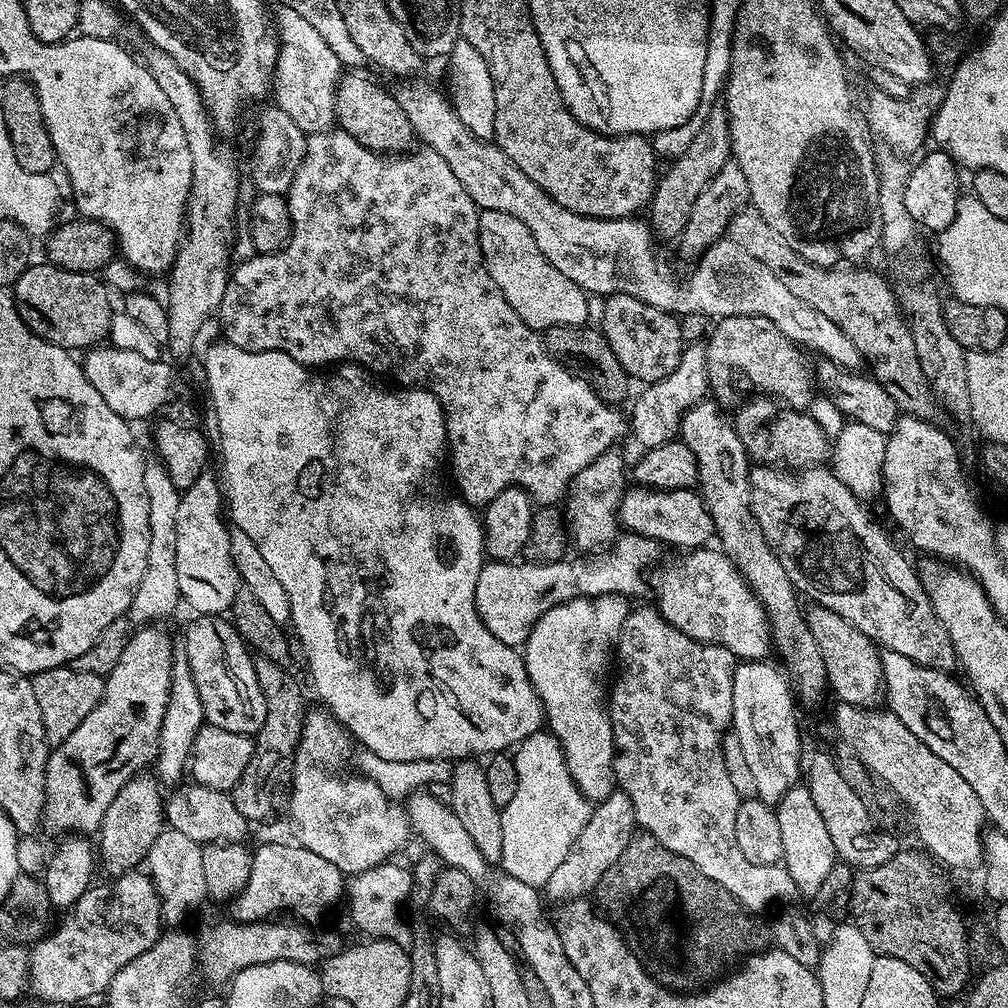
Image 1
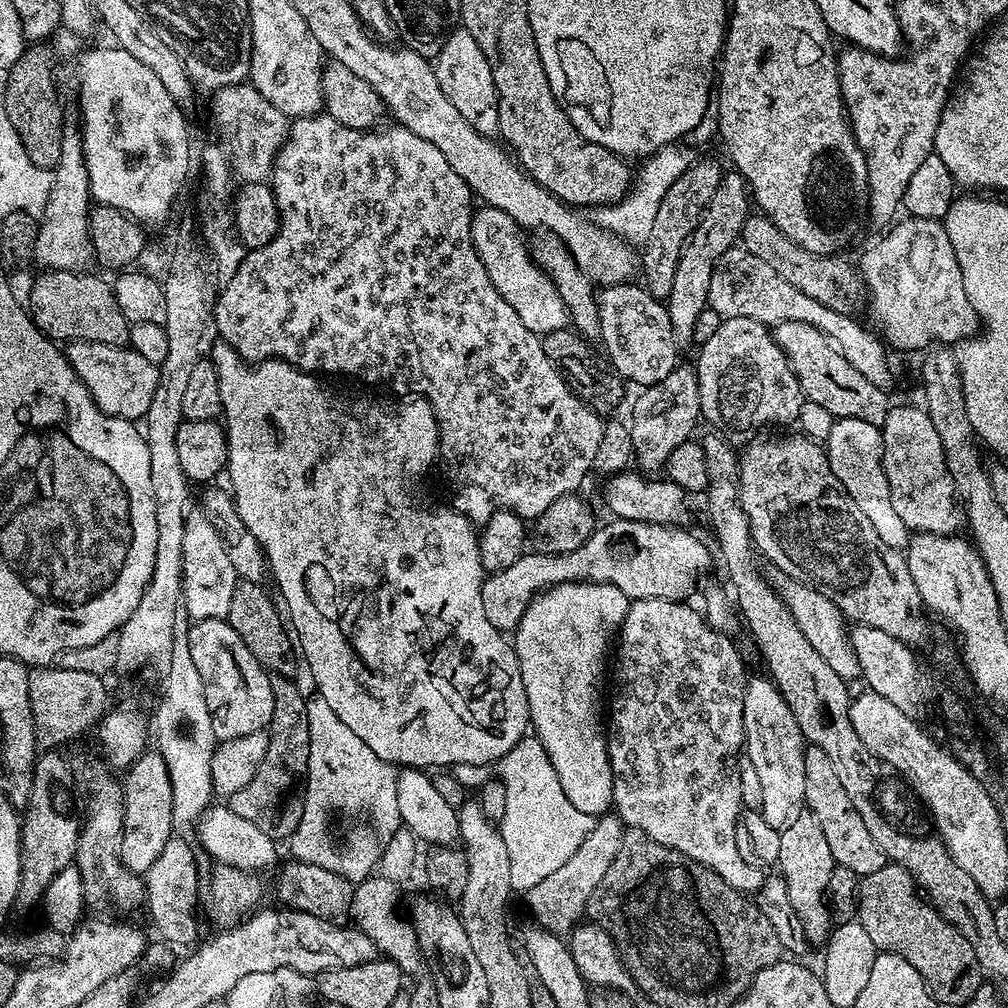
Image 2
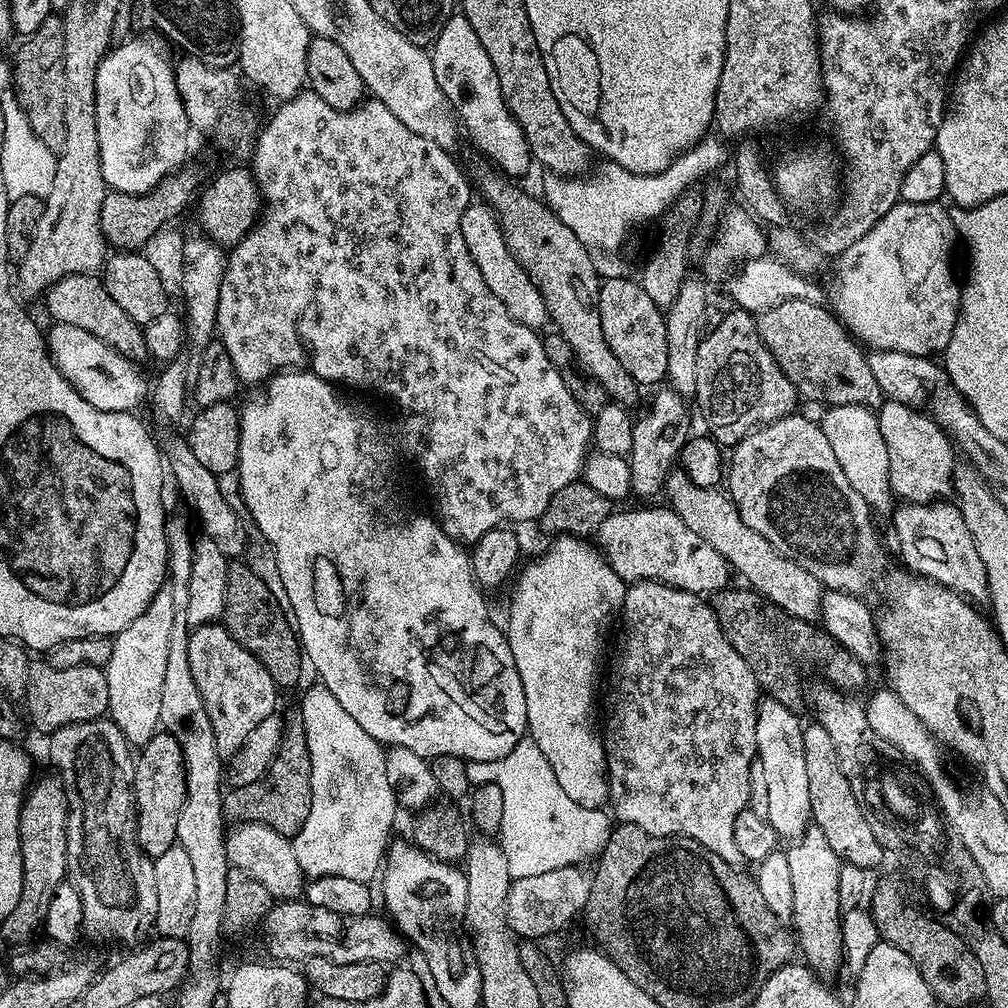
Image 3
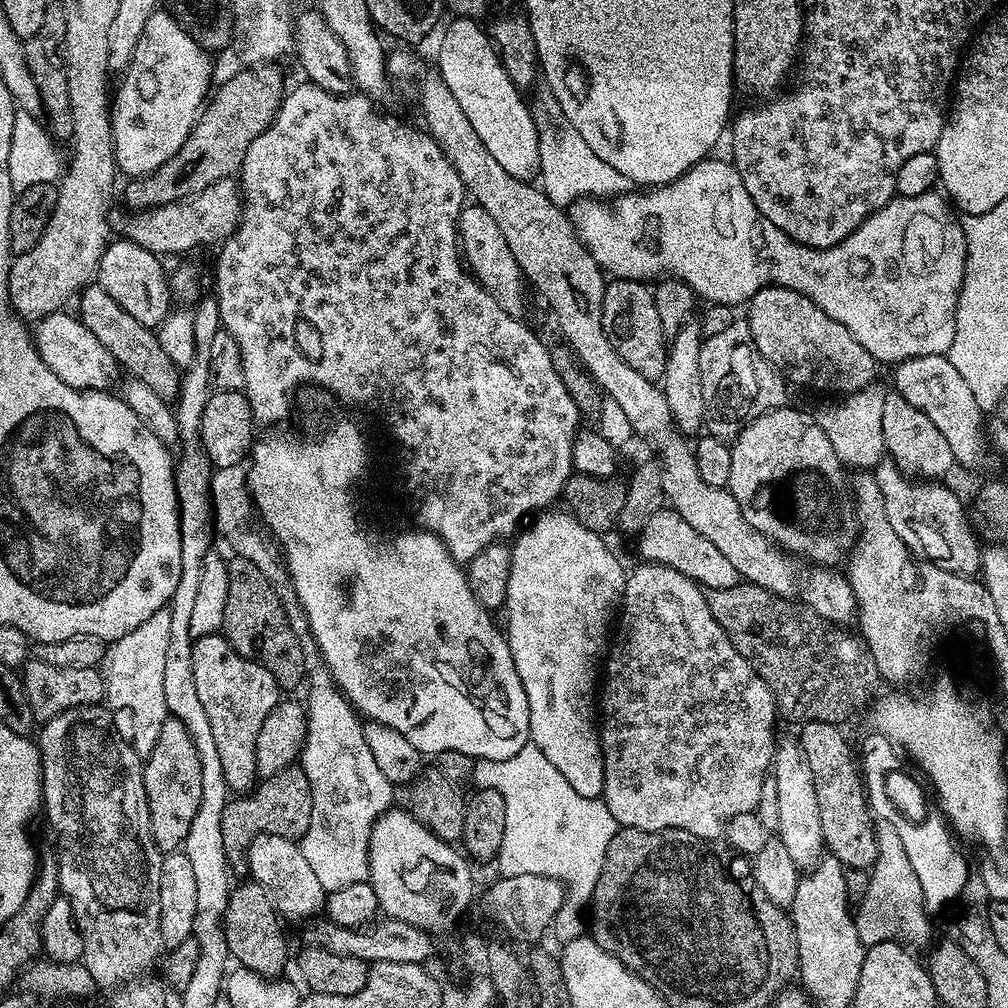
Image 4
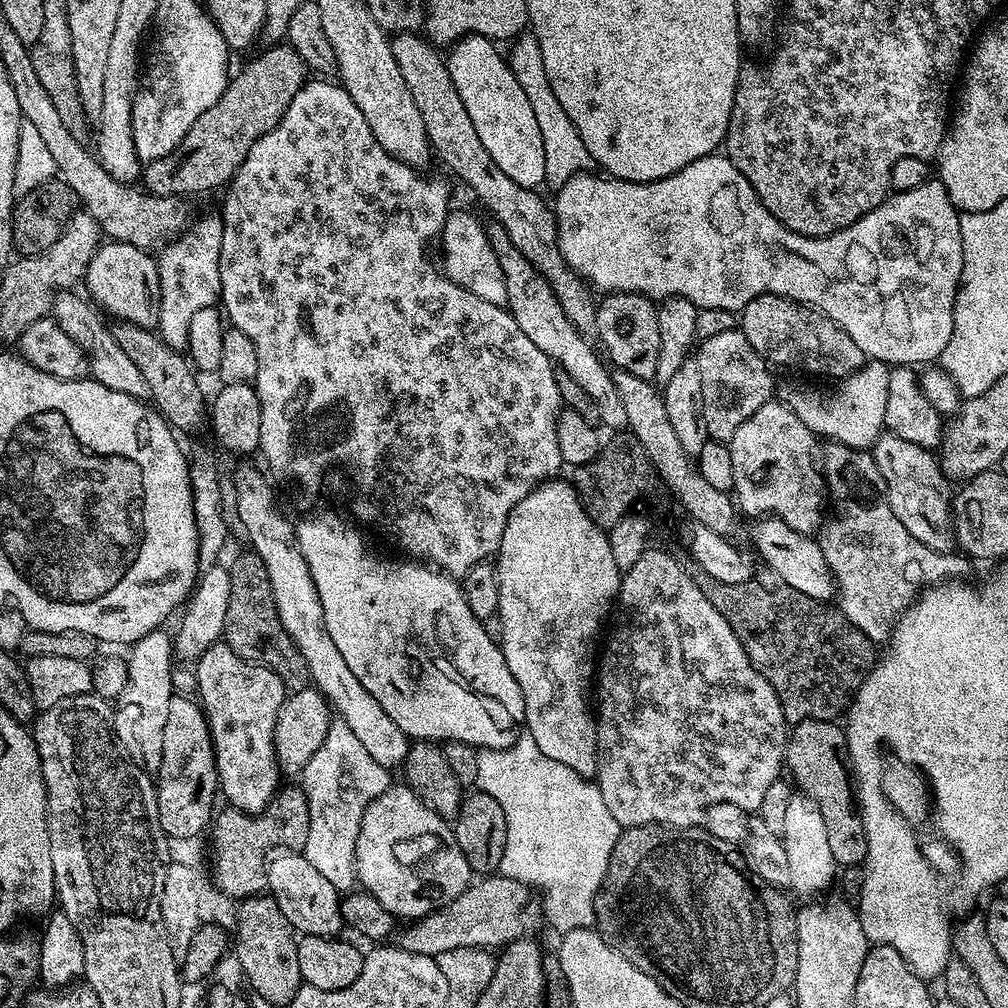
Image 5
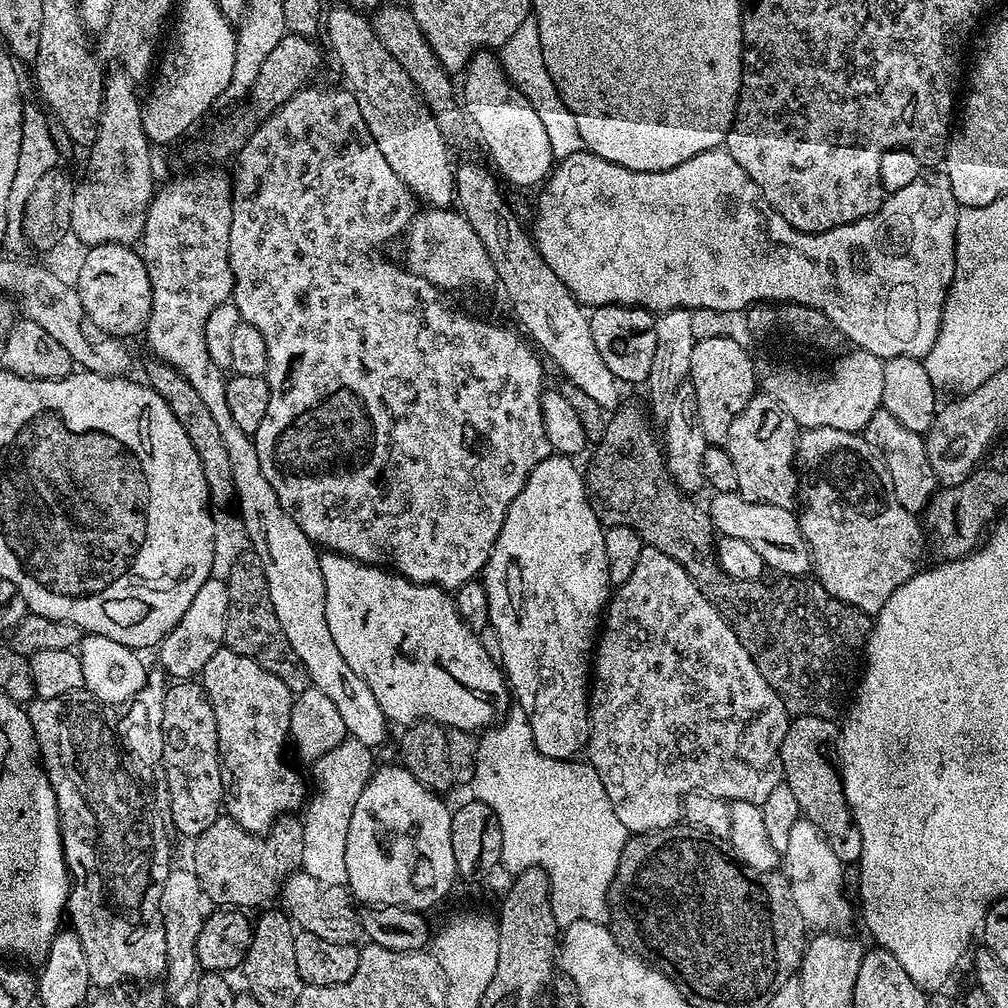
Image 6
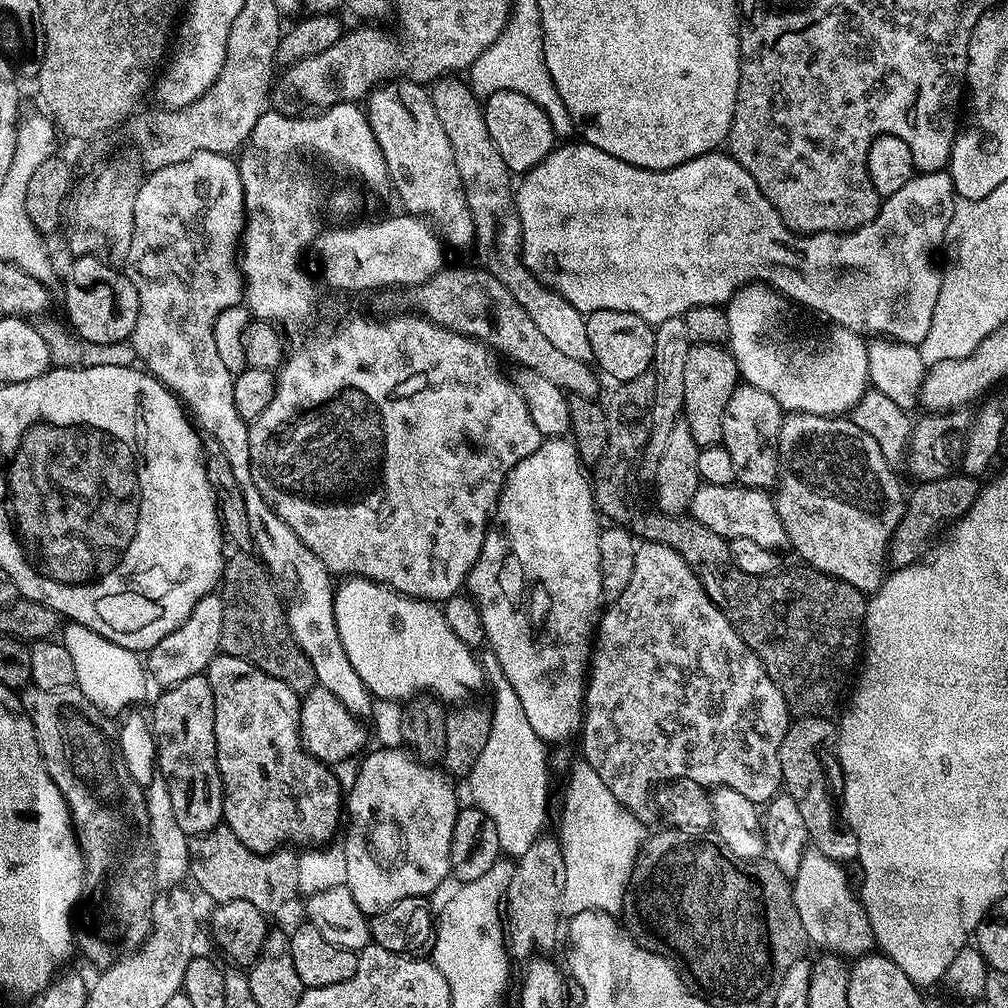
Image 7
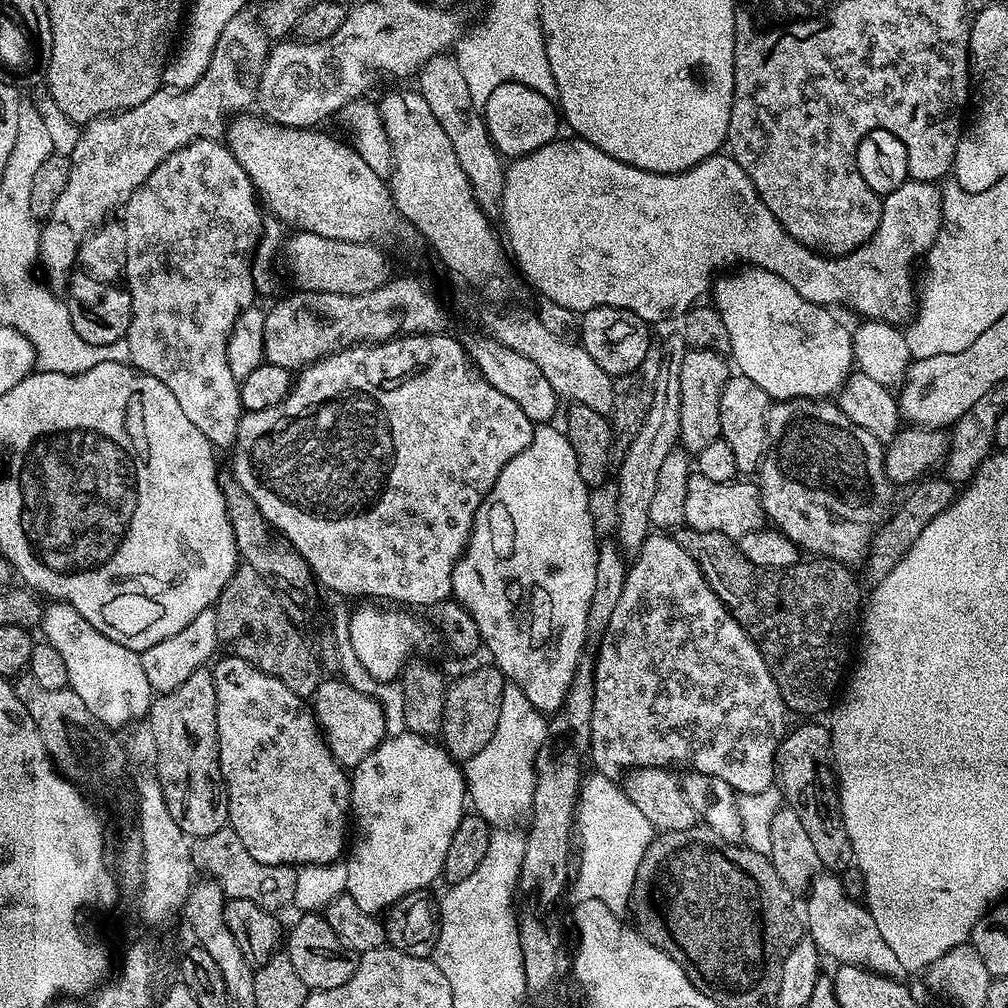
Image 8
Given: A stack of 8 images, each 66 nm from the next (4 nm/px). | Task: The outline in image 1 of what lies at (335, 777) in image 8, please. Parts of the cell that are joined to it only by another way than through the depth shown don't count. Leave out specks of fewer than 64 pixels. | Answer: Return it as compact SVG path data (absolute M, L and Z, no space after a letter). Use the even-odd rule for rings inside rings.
M200 614L196 621L182 633L186 658L190 662L190 674L194 674L194 686L198 686L198 698L202 698L202 710L207 723L215 728L230 730L234 734L255 737L262 722L266 722L266 698L262 686L258 686L256 662L244 639L231 619L220 614Z

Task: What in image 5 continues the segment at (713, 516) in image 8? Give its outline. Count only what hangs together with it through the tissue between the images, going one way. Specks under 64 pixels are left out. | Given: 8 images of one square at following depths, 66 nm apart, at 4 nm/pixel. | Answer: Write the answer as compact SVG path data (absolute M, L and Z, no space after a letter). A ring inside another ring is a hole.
M774 515L757 519L752 528L752 540L761 558L777 576L781 585L798 590L815 600L831 601L837 595L836 578L822 554L819 543L811 535L786 526ZM832 596L832 597L831 597Z

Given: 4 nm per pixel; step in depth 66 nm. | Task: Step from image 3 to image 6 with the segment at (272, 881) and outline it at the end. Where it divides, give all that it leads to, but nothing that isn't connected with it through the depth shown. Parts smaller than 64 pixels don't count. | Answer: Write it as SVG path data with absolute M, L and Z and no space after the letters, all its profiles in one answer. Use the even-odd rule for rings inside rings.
M297 870L291 873L282 885L283 900L283 911L292 917L297 929L318 934L318 938L326 938L326 942L356 944L361 939L358 908L352 893L345 885L327 885L326 882L320 882L318 878L311 877L303 870Z

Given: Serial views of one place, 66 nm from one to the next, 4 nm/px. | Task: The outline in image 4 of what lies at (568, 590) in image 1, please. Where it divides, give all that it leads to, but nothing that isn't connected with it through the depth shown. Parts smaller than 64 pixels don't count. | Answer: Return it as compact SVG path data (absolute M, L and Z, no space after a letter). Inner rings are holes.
M665 507L646 524L638 534L638 548L640 558L646 562L670 565L672 569L686 574L705 589L726 589L735 584L741 583L738 570L733 563L719 551L718 546L714 546L707 538L698 533L686 523L680 514L670 507Z

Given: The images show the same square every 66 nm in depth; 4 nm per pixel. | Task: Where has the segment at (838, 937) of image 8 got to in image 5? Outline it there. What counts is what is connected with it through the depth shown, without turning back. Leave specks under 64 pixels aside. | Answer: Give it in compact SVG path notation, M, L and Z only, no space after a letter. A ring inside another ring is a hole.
M794 794L790 806L786 806L786 822L782 833L787 863L790 865L790 888L804 898L816 898L833 887L838 876L834 854L830 854L830 842L826 838L826 822L818 814L818 806L809 796ZM828 888L828 889L827 889ZM820 892L820 893L819 893Z

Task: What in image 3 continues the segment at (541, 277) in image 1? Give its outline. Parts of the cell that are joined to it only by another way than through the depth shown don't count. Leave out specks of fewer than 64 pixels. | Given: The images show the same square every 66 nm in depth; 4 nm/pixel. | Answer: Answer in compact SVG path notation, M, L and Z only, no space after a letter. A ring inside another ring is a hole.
M473 202L468 205L468 209L462 214L462 238L466 238L466 250L470 250L470 258L474 258L474 266L478 266L478 270L482 270L482 278L486 278L486 286L490 286L490 290L494 290L494 294L498 294L498 302L502 302L502 306L506 306L506 310L510 310L510 314L518 322L522 322L522 326L533 330L540 330L543 324L549 323L548 307L542 298L542 294L536 283L526 274L526 270L522 270L522 266L514 258L514 254L510 254L510 246L506 244L506 238L500 229L500 219L496 213L483 202Z

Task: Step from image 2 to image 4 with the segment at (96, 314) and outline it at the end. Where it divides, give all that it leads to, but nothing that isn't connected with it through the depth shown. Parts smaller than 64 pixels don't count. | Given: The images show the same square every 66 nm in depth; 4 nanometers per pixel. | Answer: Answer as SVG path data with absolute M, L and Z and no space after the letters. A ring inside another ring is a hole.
M98 286L85 287L79 293L79 300L78 319L86 326L86 330L90 330L90 334L94 334L94 338L98 338L98 342L102 342L102 346L106 346L106 350L110 350L117 365L123 371L125 368L131 379L146 382L146 386L150 386L150 390L154 390L158 398L169 402L175 401L180 390L182 372L162 350L157 333L142 326L138 318L126 314L126 310L122 310L122 306L118 306L118 302L114 302L114 298L110 298L110 294L106 294L106 290Z

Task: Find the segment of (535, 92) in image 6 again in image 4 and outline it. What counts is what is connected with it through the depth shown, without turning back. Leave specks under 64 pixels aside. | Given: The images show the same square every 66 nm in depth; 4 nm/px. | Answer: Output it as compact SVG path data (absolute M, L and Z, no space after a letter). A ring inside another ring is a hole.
M540 86L535 92L535 102L533 100L531 109L536 129L540 132L542 149L538 184L543 188L546 198L550 198L550 202L554 202L558 207L567 209L581 198L615 198L629 191L630 181L618 174L614 166L602 162L602 158L598 158L598 154L594 154L590 146L586 146L582 134L578 134L578 130L570 126L566 114L562 114L562 106L558 106L558 98L554 98L552 91L546 86Z

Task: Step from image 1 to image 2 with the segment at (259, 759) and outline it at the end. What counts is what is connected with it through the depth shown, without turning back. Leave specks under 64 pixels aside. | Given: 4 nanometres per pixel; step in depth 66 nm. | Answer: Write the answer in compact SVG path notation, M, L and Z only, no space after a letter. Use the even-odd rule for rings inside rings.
M270 675L270 690L274 690L274 714L272 723L268 725L268 745L266 746L266 758L262 758L262 766L258 768L254 778L242 786L242 790L234 790L234 794L227 797L226 803L238 818L246 818L246 822L254 822L254 826L262 826L262 820L280 820L284 826L295 826L299 824L302 809L299 805L286 798L291 792L296 778L304 778L307 774L307 758L310 755L310 723L307 722L307 702L305 693L300 693L295 679L287 676Z

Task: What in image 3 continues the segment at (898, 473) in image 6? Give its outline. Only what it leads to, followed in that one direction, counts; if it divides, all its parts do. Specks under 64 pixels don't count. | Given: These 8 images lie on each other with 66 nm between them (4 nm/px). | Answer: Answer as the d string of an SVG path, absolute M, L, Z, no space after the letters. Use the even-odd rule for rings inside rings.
M904 502L891 513L890 519L896 527L896 540L900 543L900 556L905 564L903 567L909 573L933 580L943 588L960 593L969 601L988 600L986 566L982 566L978 546L974 546L974 538L970 538L970 530L966 530L966 522L962 522L962 514L955 503Z

